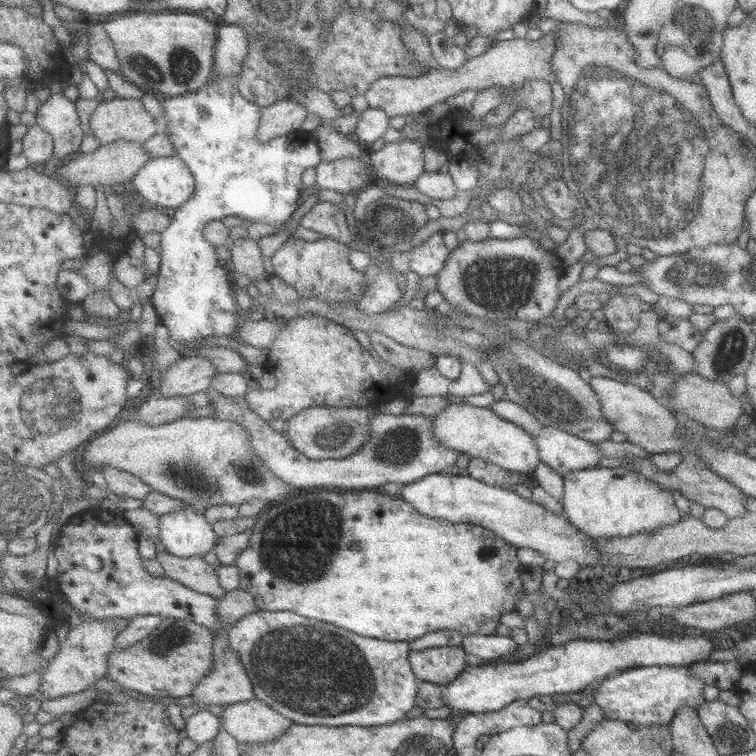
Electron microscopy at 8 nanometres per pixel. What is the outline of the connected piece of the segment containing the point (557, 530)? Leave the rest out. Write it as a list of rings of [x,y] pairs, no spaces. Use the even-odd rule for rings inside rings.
[[[435,473],[401,487],[401,498],[415,506],[421,514],[431,518],[481,525],[514,546],[536,550],[543,558],[555,563],[572,560],[581,567],[602,567],[608,563],[602,559],[596,544],[586,534],[578,531],[563,514],[556,515],[541,504],[527,500],[509,489],[491,486],[473,478],[471,473]]]

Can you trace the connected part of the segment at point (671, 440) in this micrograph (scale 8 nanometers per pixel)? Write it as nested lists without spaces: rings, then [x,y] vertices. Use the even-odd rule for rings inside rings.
[[[591,377],[589,384],[595,395],[599,398],[599,405],[602,408],[603,417],[607,419],[607,423],[613,427],[613,431],[620,432],[625,436],[627,442],[636,444],[647,451],[649,454],[659,454],[667,451],[679,451],[685,453],[685,443],[682,442],[679,437],[679,427],[681,426],[678,416],[671,412],[670,408],[663,405],[662,402],[657,400],[647,392],[639,389],[637,386],[631,384],[624,384],[611,380],[611,378],[604,377]]]

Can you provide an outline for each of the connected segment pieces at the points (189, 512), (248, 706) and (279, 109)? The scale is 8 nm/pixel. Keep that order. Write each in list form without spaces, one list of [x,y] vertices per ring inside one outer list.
[[[183,508],[161,515],[160,540],[165,548],[183,558],[213,550],[220,537],[204,511]]]
[[[257,698],[226,705],[222,728],[239,744],[261,744],[279,738],[294,722]]]
[[[297,98],[281,99],[274,105],[264,107],[262,126],[258,134],[260,141],[269,142],[275,137],[299,130],[307,120],[307,114],[307,106],[300,104]]]

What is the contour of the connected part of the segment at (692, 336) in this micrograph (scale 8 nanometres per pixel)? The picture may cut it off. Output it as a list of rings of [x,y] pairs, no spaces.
[[[663,311],[657,312],[657,328],[663,339],[677,345],[686,352],[693,353],[702,337],[702,330],[689,322],[687,317],[674,317]]]

